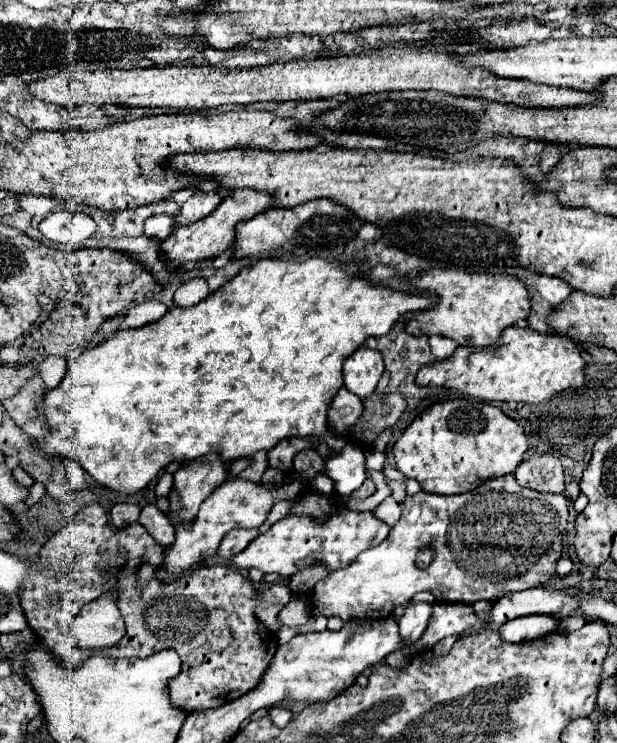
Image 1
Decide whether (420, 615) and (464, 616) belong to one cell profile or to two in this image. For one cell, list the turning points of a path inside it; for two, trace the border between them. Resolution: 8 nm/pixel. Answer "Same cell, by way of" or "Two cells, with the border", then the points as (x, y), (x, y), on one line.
Two cells, with the border (411, 649), (413, 646), (416, 646), (416, 643), (422, 638), (426, 629), (428, 629), (433, 613), (433, 605)

